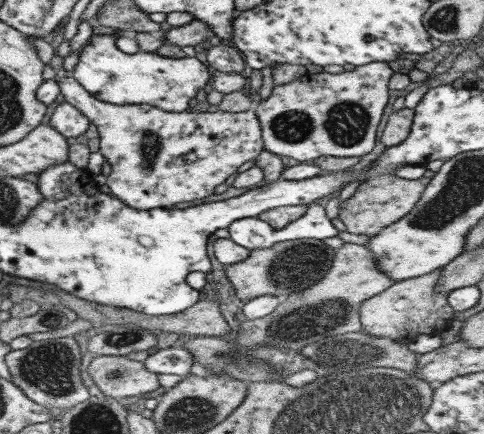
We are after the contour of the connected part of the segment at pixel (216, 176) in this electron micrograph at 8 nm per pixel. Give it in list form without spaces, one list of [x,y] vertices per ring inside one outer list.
[[[74,77],[60,78],[59,87],[65,101],[74,106],[97,127],[99,152],[110,163],[107,185],[116,198],[136,210],[170,207],[178,202],[190,202],[212,196],[216,186],[226,182],[239,166],[254,160],[263,151],[259,118],[254,108],[245,112],[182,112],[168,113],[149,105],[112,105],[94,98]]]

